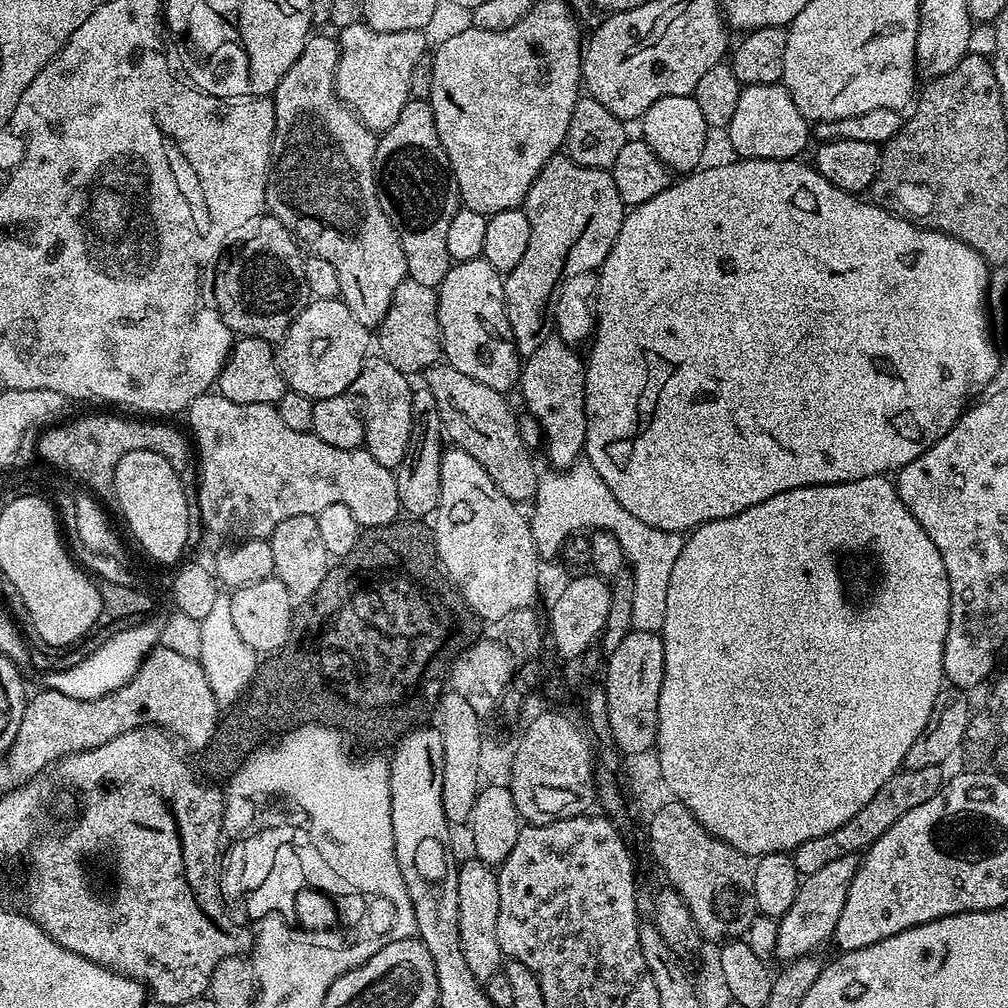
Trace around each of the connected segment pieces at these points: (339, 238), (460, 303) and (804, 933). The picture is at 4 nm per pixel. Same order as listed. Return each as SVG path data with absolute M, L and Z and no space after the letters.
M309 35L306 46L302 46L302 54L298 54L298 62L294 62L294 66L290 66L290 70L286 70L282 82L278 82L275 92L271 93L270 96L274 106L274 138L272 139L272 165L268 167L264 203L267 211L274 218L278 218L278 222L282 222L282 226L286 226L286 230L296 239L297 244L303 246L313 256L326 258L326 262L330 262L330 266L334 266L335 272L338 273L339 299L344 301L344 305L350 310L350 314L354 314L354 318L358 318L358 322L362 322L362 326L366 326L369 330L376 330L386 320L386 310L390 310L392 299L394 298L394 290L398 290L398 286L408 275L406 254L402 254L402 242L398 238L394 226L390 226L386 214L382 214L382 206L376 197L378 181L376 172L372 167L376 157L377 133L364 125L356 117L355 112L347 104L343 104L336 94L336 67L340 57L339 43L333 37L331 40L328 36L316 35Z
M462 260L453 263L452 268L446 274L446 278L442 278L440 287L437 291L438 298L438 322L440 323L440 346L442 356L447 363L454 366L454 370L462 370L462 374L466 374L470 378L474 378L474 382L482 382L482 386L490 386L490 390L498 390L505 394L511 393L520 383L520 369L522 367L522 357L516 350L516 344L512 340L512 328L508 324L508 311L504 305L504 276L498 270L494 270L494 266L490 266L490 262L485 260Z
M846 854L846 858L838 858L822 866L815 874L803 877L798 894L794 894L794 902L784 916L779 917L777 926L777 946L775 959L791 962L811 956L824 943L832 940L834 930L838 926L838 914L842 914L842 906L846 904L846 893L850 890L850 882L858 870L861 857L857 854Z

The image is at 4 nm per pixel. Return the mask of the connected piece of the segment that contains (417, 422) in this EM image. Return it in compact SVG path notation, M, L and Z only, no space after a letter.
M416 386L412 389L412 401L410 402L410 446L406 458L394 470L396 485L398 486L398 502L405 513L409 512L409 517L424 518L431 517L438 506L438 494L440 493L440 471L442 470L442 454L446 447L446 437L444 434L444 423L438 414L438 398L427 386Z

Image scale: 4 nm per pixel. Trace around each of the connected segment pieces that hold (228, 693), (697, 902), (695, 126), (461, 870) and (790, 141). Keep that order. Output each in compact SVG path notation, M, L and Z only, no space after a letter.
M220 595L213 608L207 612L206 618L199 621L202 626L202 650L198 659L206 674L206 682L210 682L210 690L214 690L214 698L221 706L235 704L248 691L258 667L257 653L253 652L250 646L246 646L242 638L238 638L234 617L230 615L231 601L231 595Z
M669 798L662 808L649 815L646 821L648 821L648 844L652 847L652 856L656 859L657 866L664 871L665 878L669 880L667 883L685 900L699 935L704 938L709 936L710 939L716 940L715 942L743 937L758 915L754 902L753 861L734 846L719 840L716 836L711 836L702 826L702 822L694 818L692 811L681 800Z
M695 95L667 96L658 98L650 110L646 110L638 127L641 128L642 138L654 150L654 154L673 173L687 174L701 167L700 159L704 156L704 147L708 144L710 129L706 118L702 118L702 109L698 107Z
M469 858L468 861L461 863L458 867L458 942L462 942L462 958L466 958L466 966L470 970L470 974L474 974L474 978L481 982L489 980L494 973L501 971L502 953L498 946L498 872L491 864L483 864L481 860Z
M783 83L746 84L738 94L738 106L734 118L726 129L728 140L737 157L745 160L794 160L810 140L810 124L794 106L794 98Z

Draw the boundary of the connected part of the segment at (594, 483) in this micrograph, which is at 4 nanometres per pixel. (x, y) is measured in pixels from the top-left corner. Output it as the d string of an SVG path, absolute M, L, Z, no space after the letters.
M573 462L563 470L548 470L548 472L539 477L536 482L536 495L534 505L536 508L531 509L530 516L536 520L536 536L534 540L540 540L540 544L556 544L556 512L560 508L608 508L604 516L608 516L608 524L612 524L612 532L618 538L618 542L624 551L625 561L630 565L634 574L634 622L633 629L638 631L652 631L659 633L666 622L666 589L670 587L670 573L674 570L674 562L678 562L678 554L682 554L682 546L685 537L679 532L670 530L658 530L654 526L646 526L639 518L634 518L630 510L620 512L622 502L610 494L610 486L598 478L598 470L587 462Z

